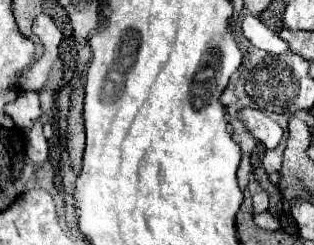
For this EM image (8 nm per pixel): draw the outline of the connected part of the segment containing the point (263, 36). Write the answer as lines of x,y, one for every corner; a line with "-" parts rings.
244,17
242,21
242,33
246,35
246,39
258,47
258,49
264,49
268,53
276,53
276,55
282,55
282,53
288,53
288,43
284,39
280,39
272,29
268,29
258,17

